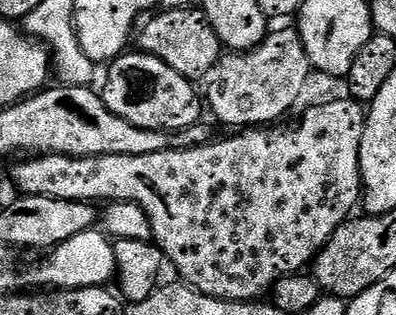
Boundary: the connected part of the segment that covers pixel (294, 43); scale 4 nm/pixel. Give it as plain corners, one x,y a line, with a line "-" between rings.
294,27
283,28
280,32
271,30
253,50
219,57
205,81
205,104
209,112
231,130
271,126
282,121
279,119
298,102
310,76
313,76
313,69
298,31

